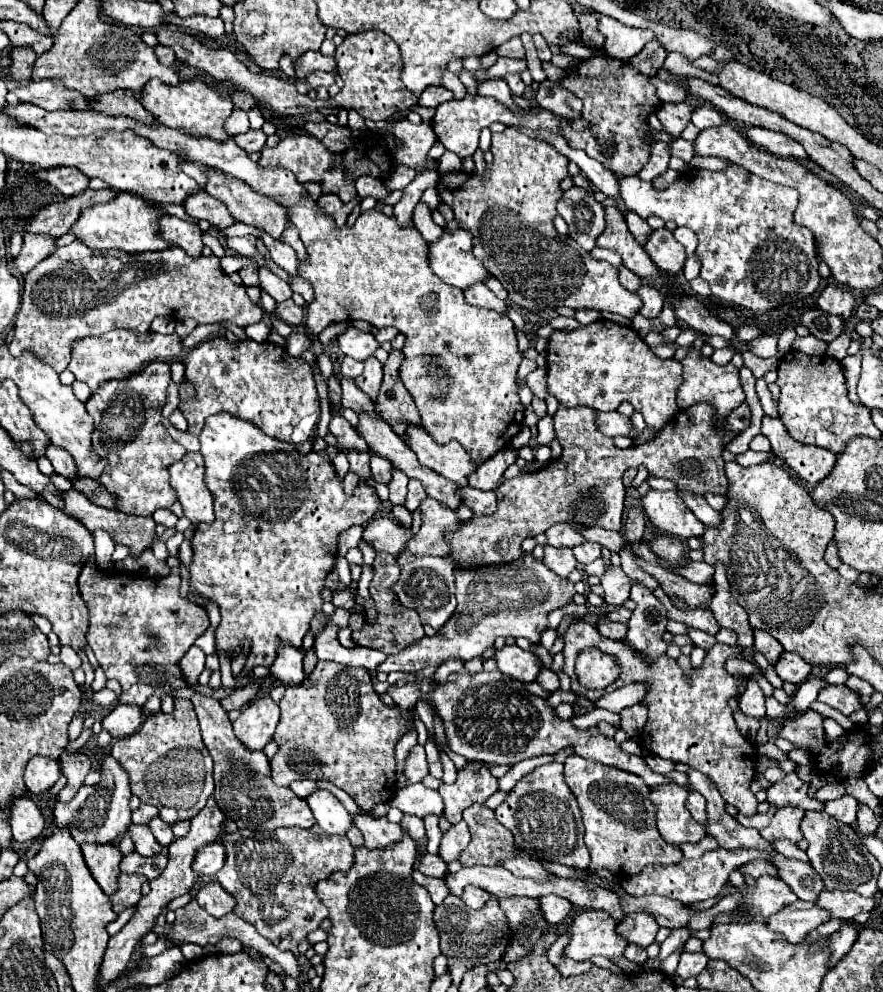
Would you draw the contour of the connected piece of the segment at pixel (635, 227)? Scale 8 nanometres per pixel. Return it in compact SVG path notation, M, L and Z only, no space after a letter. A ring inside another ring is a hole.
M627 210L627 212L625 212L625 222L627 222L631 234L635 236L635 240L637 240L639 244L643 244L645 238L649 236L649 232L651 232L649 224L647 224L643 218L637 218L637 214L633 214L633 210Z

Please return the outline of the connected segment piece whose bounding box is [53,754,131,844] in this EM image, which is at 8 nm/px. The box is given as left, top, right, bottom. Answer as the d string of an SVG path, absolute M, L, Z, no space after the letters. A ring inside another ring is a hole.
M107 754L101 764L101 782L95 786L81 786L81 790L69 804L57 802L53 816L57 820L57 826L65 826L65 824L69 826L77 844L115 842L131 824L129 798L131 798L129 776L125 774L125 768L115 758L111 758L111 754Z

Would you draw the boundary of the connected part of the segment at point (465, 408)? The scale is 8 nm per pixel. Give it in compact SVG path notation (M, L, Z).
M19 104L19 106L7 106L5 114L15 118L19 124L35 126L47 134L67 134L67 136L83 136L91 134L101 128L113 128L113 130L125 130L131 128L139 136L149 138L155 146L165 148L169 152L175 152L179 158L189 158L195 162L201 162L205 166L219 168L227 174L233 174L239 180L245 180L253 190L271 196L275 202L279 202L285 208L291 208L291 222L297 226L299 236L307 248L307 258L299 262L299 276L311 282L315 290L315 300L307 304L305 310L305 328L317 336L321 334L329 324L335 322L353 322L353 320L365 320L375 328L387 328L393 326L401 334L407 336L405 342L405 360L403 368L399 370L399 378L413 396L417 410L421 414L423 428L431 434L435 442L449 442L457 440L461 442L471 454L473 460L485 462L501 448L507 448L511 444L511 438L521 430L523 426L523 404L519 402L517 394L517 368L523 360L517 348L517 334L513 322L499 312L475 308L465 302L463 290L457 290L453 286L447 286L433 274L429 268L429 244L423 240L421 232L415 226L397 226L397 218L389 218L379 210L367 210L361 212L355 226L337 228L335 222L317 208L317 204L309 198L305 198L303 186L295 180L295 176L285 168L261 168L255 162L251 162L241 150L233 138L225 142L213 142L209 138L193 138L185 132L167 128L167 126L145 126L137 124L131 118L111 118L105 114L95 112L79 112L79 110L61 110L61 112L49 112L45 108L33 106L33 104Z

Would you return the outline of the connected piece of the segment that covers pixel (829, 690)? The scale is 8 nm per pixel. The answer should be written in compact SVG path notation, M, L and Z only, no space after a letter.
M825 686L821 692L819 692L819 702L843 712L845 716L857 712L863 708L861 704L861 696L853 690L849 690L847 686Z

